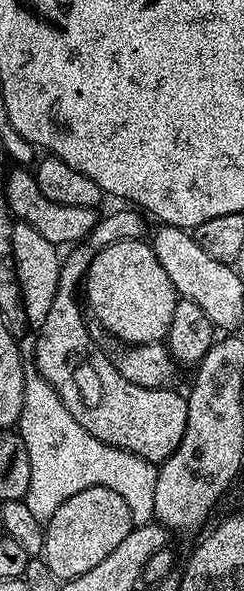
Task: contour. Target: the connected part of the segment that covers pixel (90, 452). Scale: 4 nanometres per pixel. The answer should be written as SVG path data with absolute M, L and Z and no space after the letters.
M34 369L23 373L23 404L17 430L29 453L29 489L25 501L39 523L46 525L65 500L85 487L113 489L113 493L118 493L121 501L125 501L134 526L140 527L155 519L153 489L157 485L156 464L105 441L97 441L93 433L81 429L49 381L42 379Z

